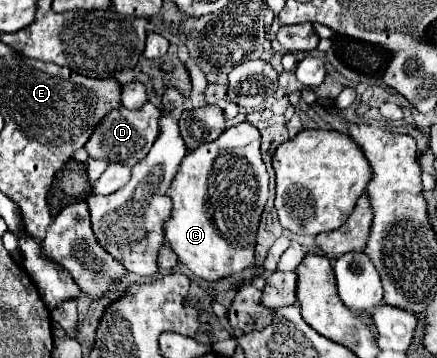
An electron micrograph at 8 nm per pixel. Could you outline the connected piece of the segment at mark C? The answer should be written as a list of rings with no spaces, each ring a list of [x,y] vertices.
[[[243,121],[219,135],[217,141],[189,151],[169,189],[173,213],[165,237],[179,261],[205,281],[219,281],[255,265],[255,237],[269,197],[269,173],[261,159],[261,135]]]

